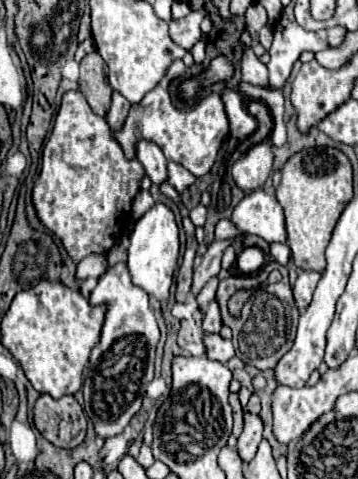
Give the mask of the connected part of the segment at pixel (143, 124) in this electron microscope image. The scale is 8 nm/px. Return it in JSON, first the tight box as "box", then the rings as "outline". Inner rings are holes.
{"box":[115,60,229,178],"outline":[[[175,60],[167,68],[167,74],[161,78],[159,86],[149,90],[137,106],[131,106],[129,116],[125,120],[125,128],[121,132],[117,132],[115,138],[121,144],[127,158],[135,158],[135,142],[139,138],[151,140],[163,150],[167,160],[173,160],[173,162],[185,166],[193,176],[199,178],[211,170],[211,166],[217,158],[219,146],[221,146],[223,138],[229,134],[229,122],[227,122],[223,100],[219,94],[205,94],[201,98],[201,102],[193,104],[191,108],[175,102],[173,92],[171,92],[173,81],[185,78],[186,71],[187,67],[182,60]]]}

